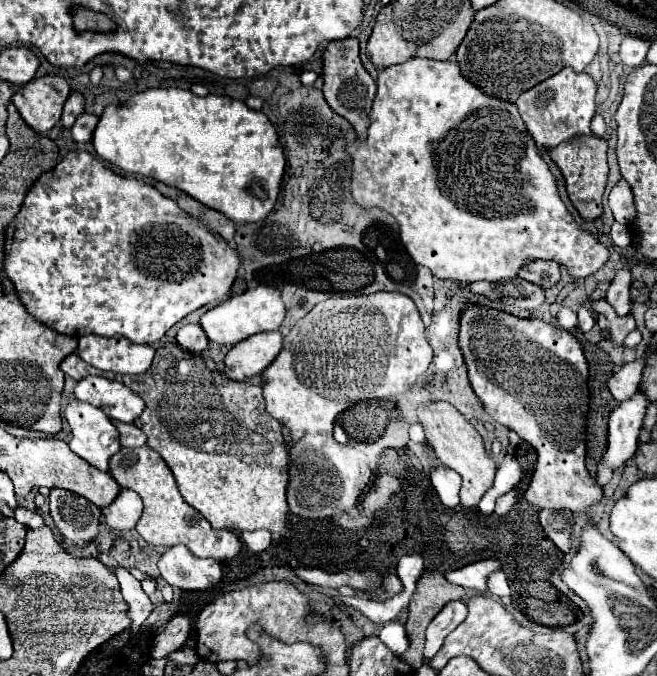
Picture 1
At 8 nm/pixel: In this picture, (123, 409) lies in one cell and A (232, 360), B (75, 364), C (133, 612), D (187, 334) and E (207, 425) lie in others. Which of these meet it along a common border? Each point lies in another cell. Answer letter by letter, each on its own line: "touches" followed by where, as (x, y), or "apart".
A: apart
B: touches (99, 375)
C: apart
D: apart
E: touches (134, 393)

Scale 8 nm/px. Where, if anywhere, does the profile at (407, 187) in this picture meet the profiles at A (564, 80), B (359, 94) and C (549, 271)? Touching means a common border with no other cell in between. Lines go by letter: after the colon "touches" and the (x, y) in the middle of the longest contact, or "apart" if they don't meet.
A: touches (526, 127)
B: touches (369, 113)
C: touches (540, 260)

